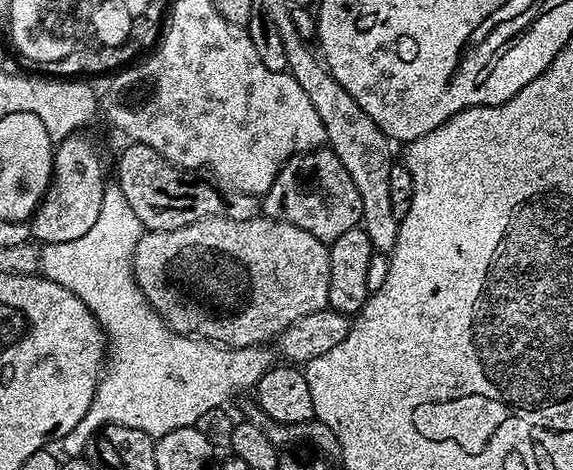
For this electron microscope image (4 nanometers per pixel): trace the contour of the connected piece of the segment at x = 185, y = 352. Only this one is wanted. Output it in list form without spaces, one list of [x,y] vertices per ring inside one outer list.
[[[108,184],[104,188],[104,199],[102,200],[102,208],[98,212],[98,220],[94,220],[94,225],[91,226],[90,232],[86,232],[86,236],[78,236],[78,240],[66,240],[62,244],[47,243],[40,253],[40,270],[42,271],[43,277],[48,278],[54,284],[62,284],[62,288],[74,292],[74,296],[78,296],[78,300],[82,300],[82,304],[86,304],[86,308],[90,308],[90,312],[98,320],[98,324],[101,330],[103,330],[106,339],[106,365],[101,373],[100,382],[96,385],[94,400],[84,417],[83,425],[85,427],[92,426],[91,428],[99,428],[101,426],[109,426],[110,424],[139,426],[141,428],[153,428],[152,426],[157,426],[157,431],[163,432],[173,430],[174,428],[194,426],[198,420],[198,416],[202,416],[211,410],[221,409],[225,405],[224,401],[227,398],[234,397],[239,390],[251,391],[255,388],[266,369],[263,349],[260,346],[233,346],[229,348],[210,342],[206,338],[194,338],[186,334],[175,334],[164,323],[162,316],[149,304],[146,296],[138,288],[136,277],[132,271],[134,248],[144,233],[146,233],[144,226],[138,220],[138,216],[134,216],[134,208],[130,208],[130,203],[126,201],[126,196],[122,196],[120,187],[115,184]]]

